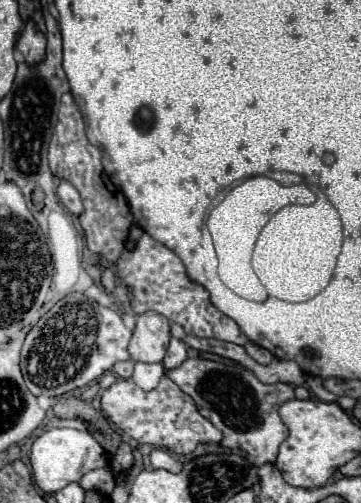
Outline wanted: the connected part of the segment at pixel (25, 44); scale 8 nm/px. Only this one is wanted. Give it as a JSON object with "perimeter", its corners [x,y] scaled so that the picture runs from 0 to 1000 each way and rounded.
{"perimeter":[[[72,42],[66,58],[50,70],[44,93],[61,101],[72,125],[105,125],[122,117],[122,101],[127,101],[127,74],[122,66],[105,62],[94,42]]]}

